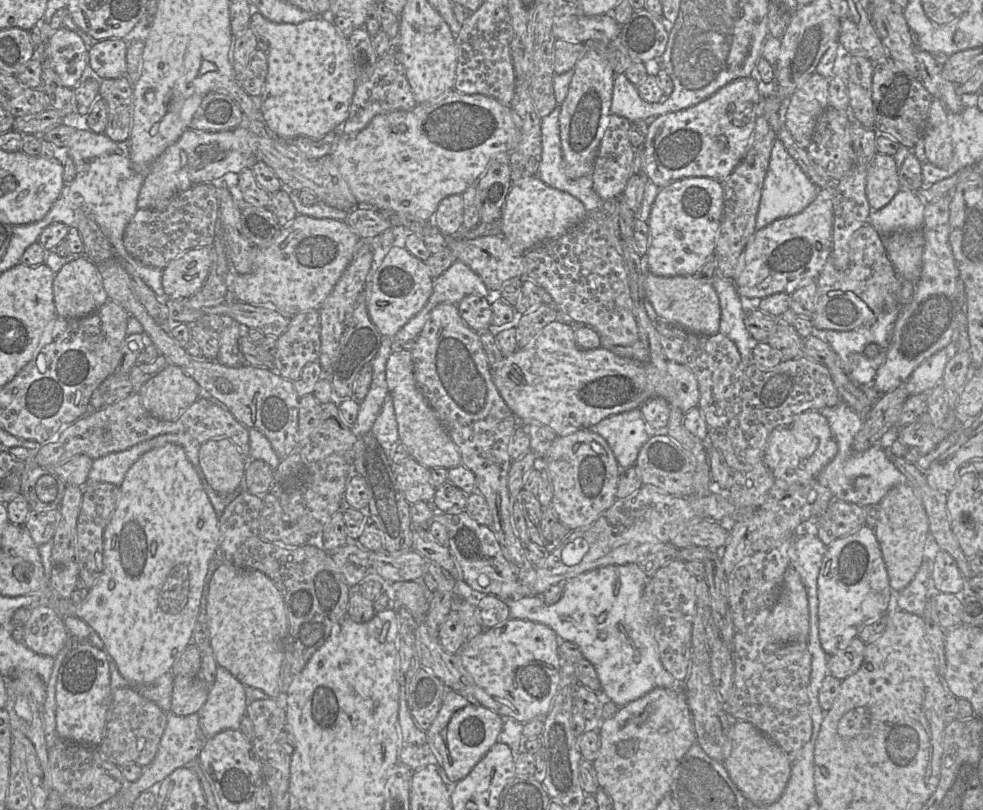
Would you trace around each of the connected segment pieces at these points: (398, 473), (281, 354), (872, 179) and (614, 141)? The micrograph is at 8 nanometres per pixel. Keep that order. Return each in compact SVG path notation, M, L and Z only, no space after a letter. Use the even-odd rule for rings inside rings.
M410 456L402 462L394 463L393 473L407 502L432 502L436 488L431 484L430 468Z
M307 310L290 318L287 329L278 336L273 370L295 381L310 362L318 361L321 349L319 310Z
M876 153L866 176L866 197L872 210L885 207L900 189L893 156Z
M609 115L592 170L593 189L603 201L622 196L629 180L636 151L629 141L630 125L626 118Z

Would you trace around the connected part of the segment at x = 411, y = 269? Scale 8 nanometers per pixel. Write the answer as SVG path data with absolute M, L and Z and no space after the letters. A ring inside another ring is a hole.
M391 246L372 278L368 274L366 281L368 313L382 336L393 338L424 307L433 291L433 283L434 278L422 260L411 255L406 248Z

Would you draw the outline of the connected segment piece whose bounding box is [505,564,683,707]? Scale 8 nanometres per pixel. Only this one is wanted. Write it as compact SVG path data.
M626 564L626 565L609 565L599 569L595 569L592 571L585 572L580 574L574 578L567 580L564 583L564 590L562 597L558 602L553 605L547 605L543 601L541 596L528 596L523 597L521 599L514 600L505 600L507 605L509 606L510 618L513 619L521 619L521 620L529 620L532 622L537 622L541 624L545 624L555 631L557 636L561 641L569 641L575 643L579 646L582 655L586 658L591 664L594 666L597 676L599 678L601 684L600 693L605 697L613 701L619 707L622 707L634 700L637 700L650 692L655 688L673 688L678 689L678 684L683 682L678 682L663 666L657 641L654 637L653 626L651 620L646 617L642 611L642 595L644 592L644 588L649 581L649 578L644 574L644 572L639 568L637 564Z

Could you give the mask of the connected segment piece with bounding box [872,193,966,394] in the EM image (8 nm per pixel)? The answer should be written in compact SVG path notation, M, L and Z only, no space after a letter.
M952 193L950 195L944 195L943 197L940 197L928 204L926 204L924 209L924 218L923 218L923 225L922 225L922 233L924 235L924 250L922 255L922 270L919 280L915 283L915 290L913 293L913 296L911 300L902 308L900 311L898 318L894 324L893 330L892 330L892 337L890 340L890 344L886 353L886 358L884 363L879 367L877 370L876 376L874 378L874 381L872 383L872 386L880 393L885 394L889 391L894 390L901 384L904 384L912 372L927 358L932 356L937 351L943 349L943 348L950 348L957 337L957 328L960 327L960 325L965 325L966 327L966 297L965 297L965 290L963 282L960 278L960 274L958 271L958 268L955 263L955 259L953 257L950 241L949 241L949 212L950 212L950 202L952 200Z

